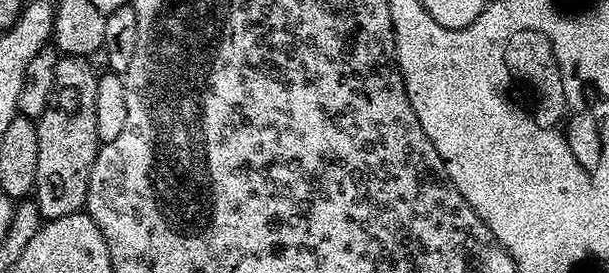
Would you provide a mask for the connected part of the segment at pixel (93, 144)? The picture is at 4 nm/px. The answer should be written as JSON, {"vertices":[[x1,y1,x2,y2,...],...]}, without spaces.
{"vertices":[[81,55,59,58,52,106,36,121,38,152,33,194,43,220,68,217,85,208,88,181,100,146,96,133,97,84,98,75,90,67,89,58]]}

